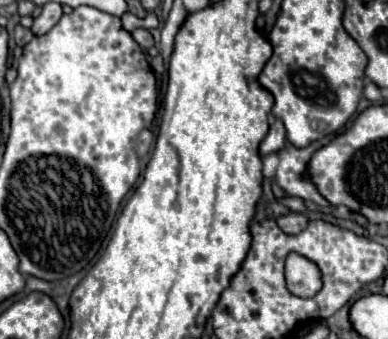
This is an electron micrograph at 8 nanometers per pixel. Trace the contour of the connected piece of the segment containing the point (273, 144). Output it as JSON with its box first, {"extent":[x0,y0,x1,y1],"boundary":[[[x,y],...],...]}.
{"extent":[260,117,286,155],"boundary":[[[276,117],[270,119],[270,131],[268,135],[262,139],[260,143],[260,155],[268,155],[268,153],[276,153],[286,145],[286,129],[284,123]]]}

